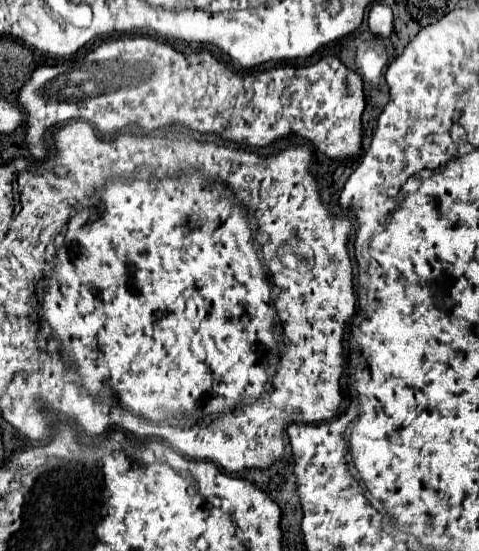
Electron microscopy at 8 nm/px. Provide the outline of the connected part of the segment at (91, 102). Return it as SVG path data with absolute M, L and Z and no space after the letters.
M126 35L126 39L104 41L85 55L83 67L39 67L19 93L19 105L27 113L25 143L35 159L45 157L45 129L67 121L91 121L101 135L111 135L123 127L137 125L145 133L166 127L187 125L199 133L217 133L235 143L265 147L277 137L297 133L309 139L321 153L331 159L341 159L359 153L361 149L361 113L365 109L361 77L347 69L335 56L326 56L315 65L297 67L279 65L265 73L240 75L221 63L208 51L187 53L175 49L171 42L149 36Z

